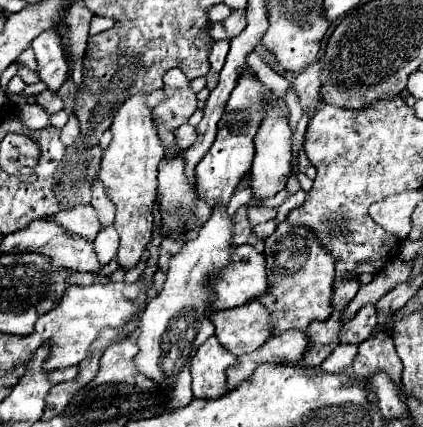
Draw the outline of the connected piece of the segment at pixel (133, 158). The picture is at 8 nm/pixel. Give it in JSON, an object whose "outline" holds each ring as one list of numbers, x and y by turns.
{"outline":[[143,94,133,96,115,114,111,124,113,140,107,146,99,170,99,180,103,182,109,200,115,204,115,230,121,236,117,264,123,270,131,270,141,262,145,246,151,240,153,230,153,202,157,198,157,166,165,156,163,142,157,136,157,128,151,122,151,108,145,106]]}

